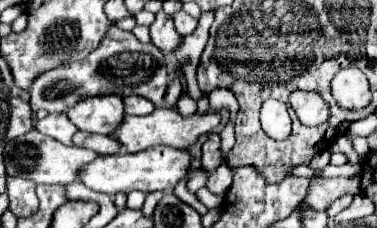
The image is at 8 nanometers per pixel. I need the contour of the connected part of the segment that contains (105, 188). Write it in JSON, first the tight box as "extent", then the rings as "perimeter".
{"extent":[80,146,192,196],"perimeter":[[[154,146],[144,152],[136,152],[136,154],[120,152],[120,154],[112,154],[112,156],[98,156],[94,162],[90,162],[82,168],[80,182],[86,184],[94,192],[104,192],[110,196],[114,196],[118,192],[128,194],[132,190],[170,192],[176,188],[176,184],[180,180],[184,180],[188,176],[190,164],[192,164],[192,154],[188,150]]]}

